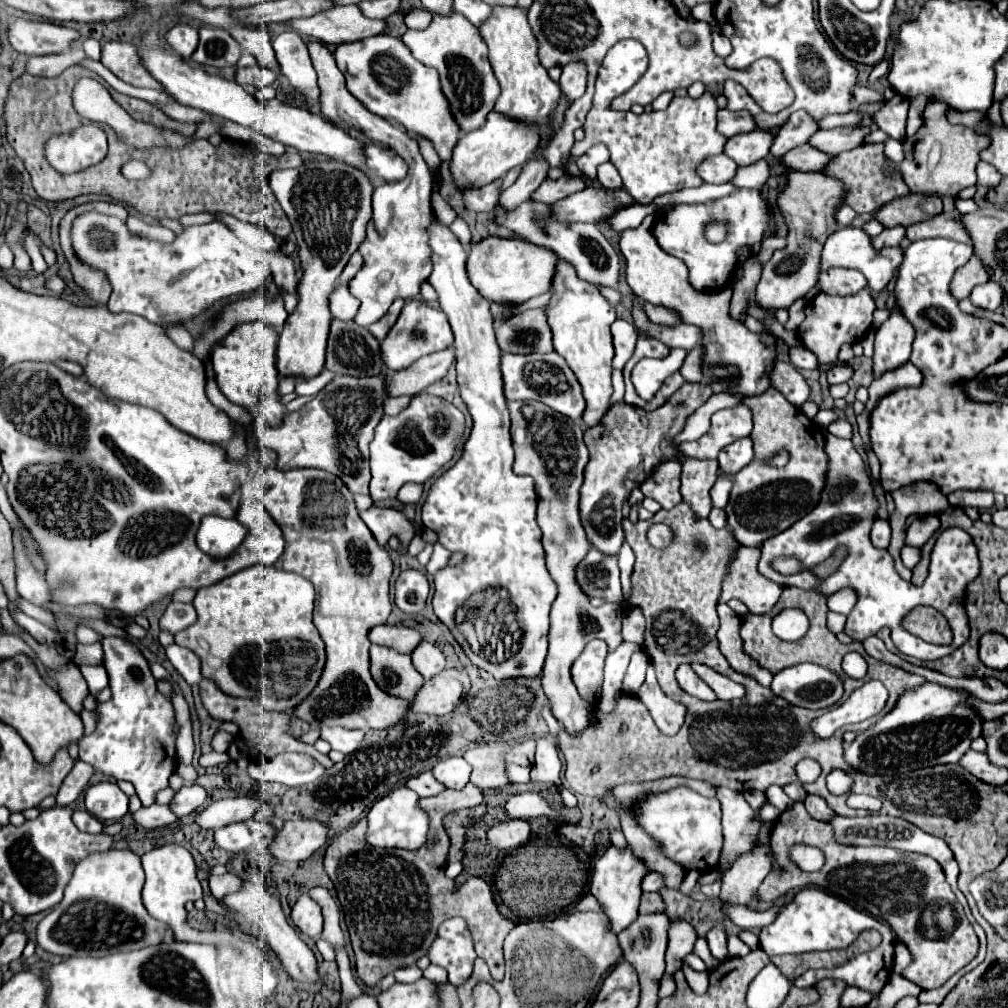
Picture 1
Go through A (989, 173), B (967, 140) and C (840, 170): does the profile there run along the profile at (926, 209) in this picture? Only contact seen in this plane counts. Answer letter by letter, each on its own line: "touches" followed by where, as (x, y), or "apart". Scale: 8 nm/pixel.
A: apart
B: touches (926, 194)
C: touches (891, 201)

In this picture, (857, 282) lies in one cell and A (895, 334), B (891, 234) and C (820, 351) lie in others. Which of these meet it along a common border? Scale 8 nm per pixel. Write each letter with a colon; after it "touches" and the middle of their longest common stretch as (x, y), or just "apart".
A: apart
B: apart
C: touches (843, 295)

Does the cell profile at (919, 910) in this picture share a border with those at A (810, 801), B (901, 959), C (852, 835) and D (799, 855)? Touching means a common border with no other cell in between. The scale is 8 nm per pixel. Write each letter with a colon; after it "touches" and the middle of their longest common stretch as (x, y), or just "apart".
A: touches (812, 816)
B: touches (910, 956)
C: touches (901, 850)
D: touches (816, 847)

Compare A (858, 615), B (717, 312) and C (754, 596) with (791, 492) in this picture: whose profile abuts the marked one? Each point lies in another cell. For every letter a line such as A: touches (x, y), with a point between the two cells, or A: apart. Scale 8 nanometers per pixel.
A: touches (815, 503)
B: touches (757, 393)
C: touches (750, 546)

